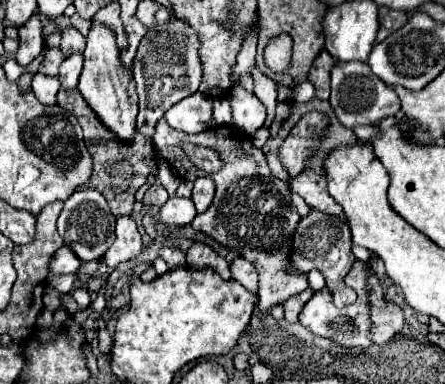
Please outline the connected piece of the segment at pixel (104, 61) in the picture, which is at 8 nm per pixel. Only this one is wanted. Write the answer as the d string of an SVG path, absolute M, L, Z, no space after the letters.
M91 20L91 28L87 34L87 48L83 52L83 72L79 78L79 92L89 104L89 108L97 114L97 118L111 130L115 140L123 144L133 142L135 134L135 118L137 118L137 92L131 70L121 62L121 50L115 42L115 32L109 26L103 26Z

